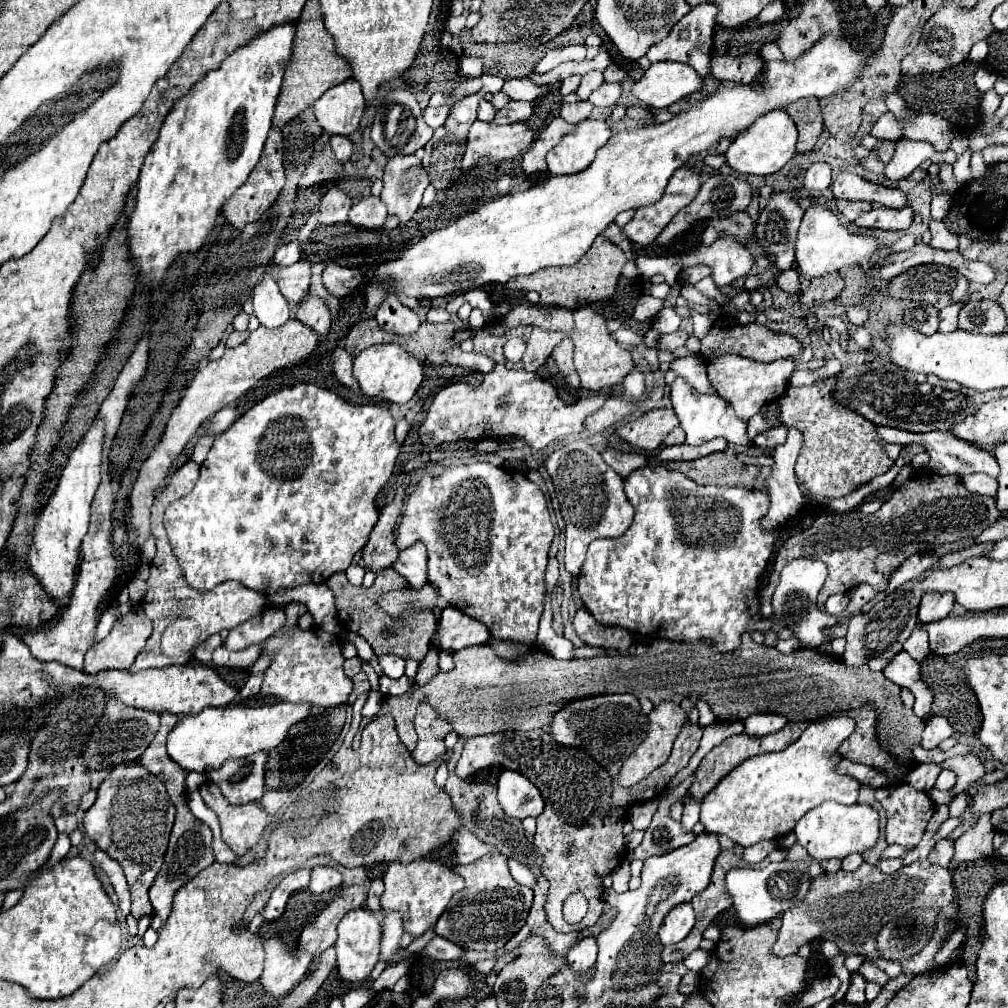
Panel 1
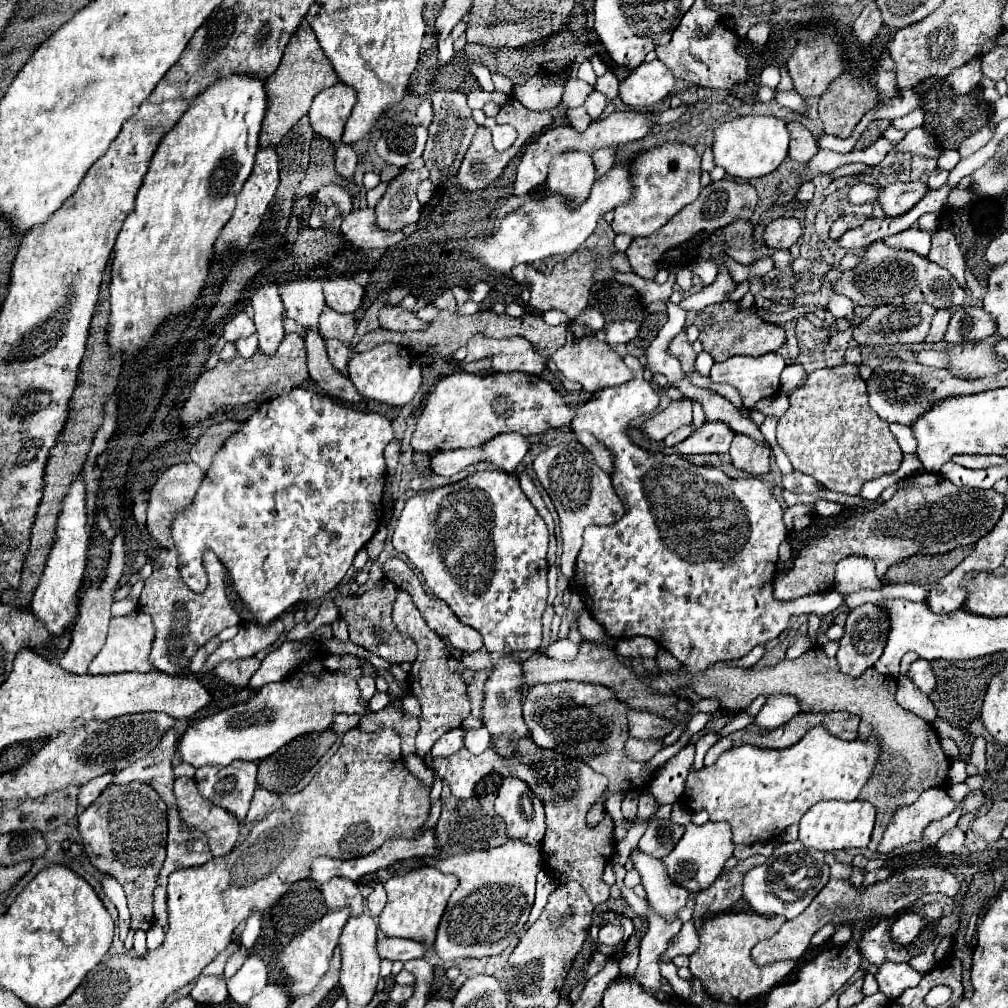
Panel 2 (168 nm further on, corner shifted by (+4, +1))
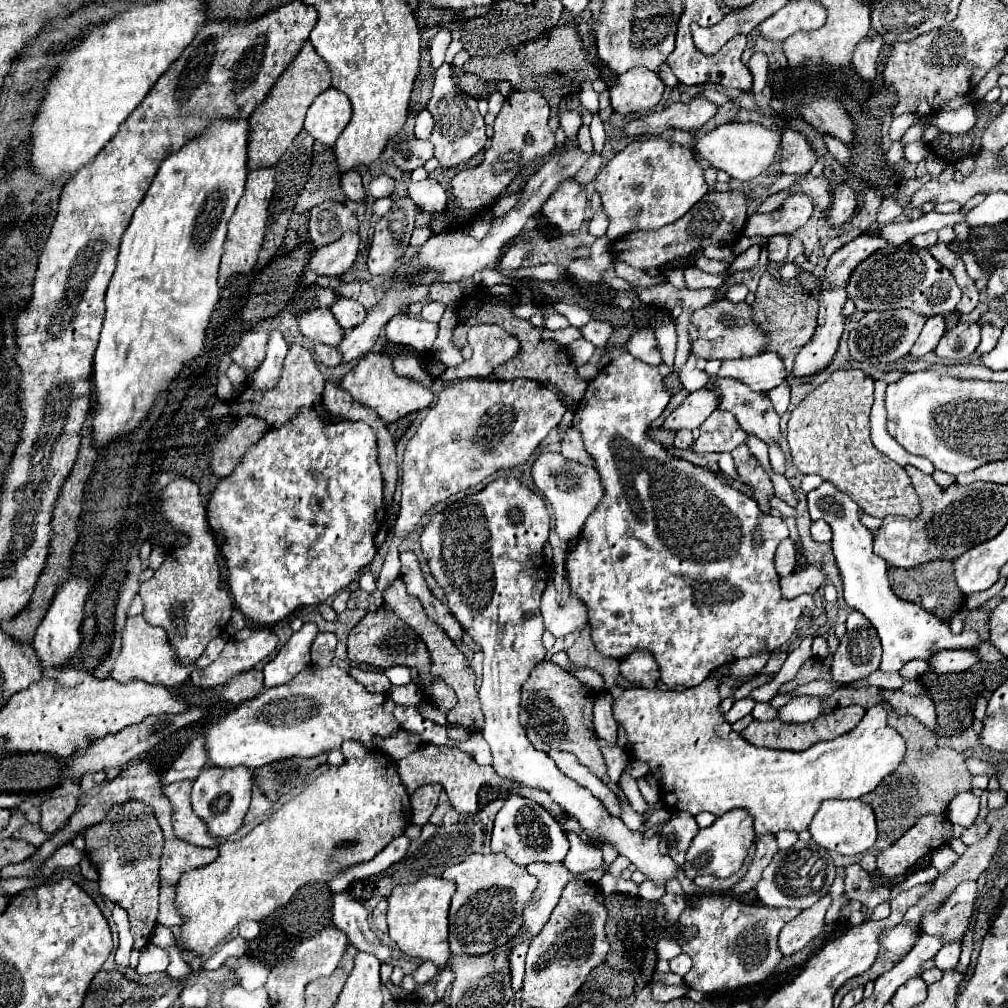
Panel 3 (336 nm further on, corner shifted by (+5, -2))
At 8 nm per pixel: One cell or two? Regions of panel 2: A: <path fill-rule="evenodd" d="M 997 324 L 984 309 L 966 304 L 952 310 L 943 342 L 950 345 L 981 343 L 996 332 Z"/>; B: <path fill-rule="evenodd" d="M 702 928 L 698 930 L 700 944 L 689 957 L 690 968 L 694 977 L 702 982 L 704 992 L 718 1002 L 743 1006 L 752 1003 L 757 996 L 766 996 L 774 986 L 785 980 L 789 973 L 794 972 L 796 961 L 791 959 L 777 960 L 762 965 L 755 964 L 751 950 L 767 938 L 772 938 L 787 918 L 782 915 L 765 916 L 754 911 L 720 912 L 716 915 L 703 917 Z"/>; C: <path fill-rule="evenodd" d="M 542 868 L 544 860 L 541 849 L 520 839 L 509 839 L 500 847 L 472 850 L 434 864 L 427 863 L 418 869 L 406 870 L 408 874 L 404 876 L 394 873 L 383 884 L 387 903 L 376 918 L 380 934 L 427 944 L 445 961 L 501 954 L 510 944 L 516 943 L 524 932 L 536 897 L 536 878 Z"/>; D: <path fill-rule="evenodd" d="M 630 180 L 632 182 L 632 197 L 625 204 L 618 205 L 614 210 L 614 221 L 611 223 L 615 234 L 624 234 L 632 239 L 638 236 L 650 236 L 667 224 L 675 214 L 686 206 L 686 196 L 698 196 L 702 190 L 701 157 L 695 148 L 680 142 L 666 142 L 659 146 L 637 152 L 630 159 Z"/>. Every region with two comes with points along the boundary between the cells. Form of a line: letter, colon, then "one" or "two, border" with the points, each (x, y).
A: one
B: one
C: two, border (433, 865), (458, 880), (447, 899), (433, 947)
D: one

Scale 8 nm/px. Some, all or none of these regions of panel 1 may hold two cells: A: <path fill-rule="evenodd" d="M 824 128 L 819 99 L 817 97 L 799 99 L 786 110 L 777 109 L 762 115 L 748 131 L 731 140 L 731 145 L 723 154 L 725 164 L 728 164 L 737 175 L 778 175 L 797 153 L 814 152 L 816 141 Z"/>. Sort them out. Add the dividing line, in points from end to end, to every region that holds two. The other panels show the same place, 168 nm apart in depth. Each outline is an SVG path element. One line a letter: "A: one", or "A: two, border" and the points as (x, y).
A: two, border (785, 110), (798, 132), (795, 144), (797, 152)

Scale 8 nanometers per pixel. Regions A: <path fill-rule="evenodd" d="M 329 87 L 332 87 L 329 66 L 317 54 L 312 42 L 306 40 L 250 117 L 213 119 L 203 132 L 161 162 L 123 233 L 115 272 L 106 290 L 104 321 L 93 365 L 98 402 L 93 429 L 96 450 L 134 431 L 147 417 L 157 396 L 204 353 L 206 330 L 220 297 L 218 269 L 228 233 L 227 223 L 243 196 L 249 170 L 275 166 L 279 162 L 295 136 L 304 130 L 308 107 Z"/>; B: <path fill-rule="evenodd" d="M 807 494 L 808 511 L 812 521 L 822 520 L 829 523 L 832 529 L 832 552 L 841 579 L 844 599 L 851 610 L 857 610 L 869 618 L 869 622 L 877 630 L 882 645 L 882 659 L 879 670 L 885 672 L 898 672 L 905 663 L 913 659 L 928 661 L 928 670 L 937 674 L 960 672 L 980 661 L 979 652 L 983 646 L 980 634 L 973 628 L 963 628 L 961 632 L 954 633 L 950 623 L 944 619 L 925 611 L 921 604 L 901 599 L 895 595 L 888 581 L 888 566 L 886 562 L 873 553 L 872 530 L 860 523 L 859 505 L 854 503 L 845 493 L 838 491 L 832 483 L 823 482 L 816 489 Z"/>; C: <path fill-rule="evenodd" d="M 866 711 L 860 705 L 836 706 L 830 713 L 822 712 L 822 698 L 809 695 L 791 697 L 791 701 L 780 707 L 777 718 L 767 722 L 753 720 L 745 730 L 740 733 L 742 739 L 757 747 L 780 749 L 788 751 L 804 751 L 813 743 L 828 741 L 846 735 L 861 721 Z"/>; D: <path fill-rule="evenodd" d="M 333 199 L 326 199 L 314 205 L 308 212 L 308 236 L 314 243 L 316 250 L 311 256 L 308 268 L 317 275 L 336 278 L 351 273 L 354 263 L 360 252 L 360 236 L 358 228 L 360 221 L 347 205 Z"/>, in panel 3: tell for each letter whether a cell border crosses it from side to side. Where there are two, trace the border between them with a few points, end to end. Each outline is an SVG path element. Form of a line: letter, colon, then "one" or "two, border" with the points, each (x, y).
A: two, border (249, 117), (246, 148), (247, 166), (250, 169)
B: two, border (978, 653), (975, 650), (968, 649), (943, 649), (934, 653), (928, 660)
C: two, border (822, 712), (818, 717), (805, 722), (785, 722), (775, 718)
D: two, border (357, 230), (347, 230), (333, 242), (316, 248)

